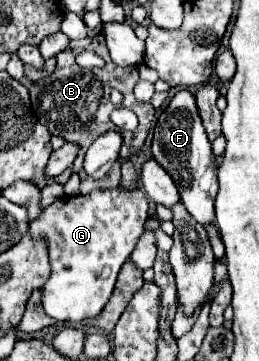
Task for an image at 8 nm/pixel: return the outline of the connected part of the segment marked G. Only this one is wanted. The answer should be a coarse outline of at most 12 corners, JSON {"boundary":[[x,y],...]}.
{"boundary":[[141,189],[65,197],[31,221],[59,323],[97,317],[143,235]]}

